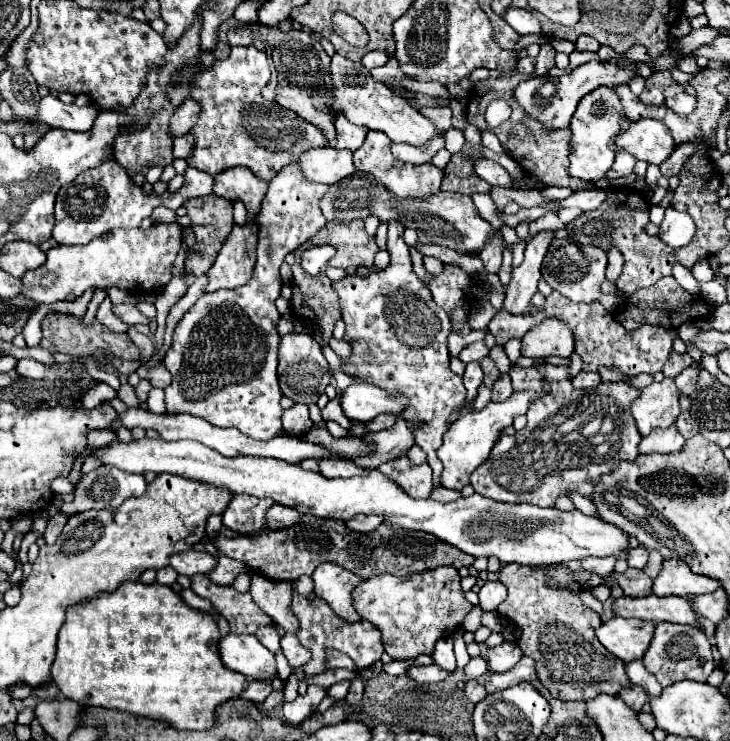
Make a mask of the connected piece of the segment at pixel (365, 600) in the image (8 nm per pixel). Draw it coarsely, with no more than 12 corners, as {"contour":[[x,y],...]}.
{"contour":[[448,566],[360,582],[394,660],[432,654],[472,608]]}

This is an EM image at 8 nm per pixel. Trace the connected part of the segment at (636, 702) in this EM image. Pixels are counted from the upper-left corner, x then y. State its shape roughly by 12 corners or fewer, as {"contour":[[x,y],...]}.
{"contour":[[638,684],[622,688],[620,696],[632,710],[648,702],[646,690]]}

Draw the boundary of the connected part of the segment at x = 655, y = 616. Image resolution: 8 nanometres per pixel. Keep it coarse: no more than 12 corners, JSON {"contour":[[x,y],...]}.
{"contour":[[622,596],[614,614],[650,622],[698,624],[686,598]]}

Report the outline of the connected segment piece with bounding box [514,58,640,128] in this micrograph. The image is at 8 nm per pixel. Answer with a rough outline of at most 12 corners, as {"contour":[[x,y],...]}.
{"contour":[[628,58],[522,82],[514,98],[564,128],[588,92],[640,76]]}

